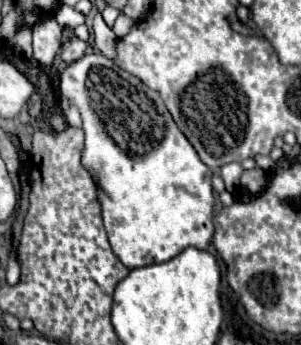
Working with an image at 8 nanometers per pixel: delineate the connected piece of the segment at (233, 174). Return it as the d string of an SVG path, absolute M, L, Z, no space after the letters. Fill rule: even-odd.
M230 162L230 164L224 164L220 168L220 174L224 178L224 184L226 184L226 190L228 192L234 192L240 184L240 174L242 174L242 166L238 162Z

